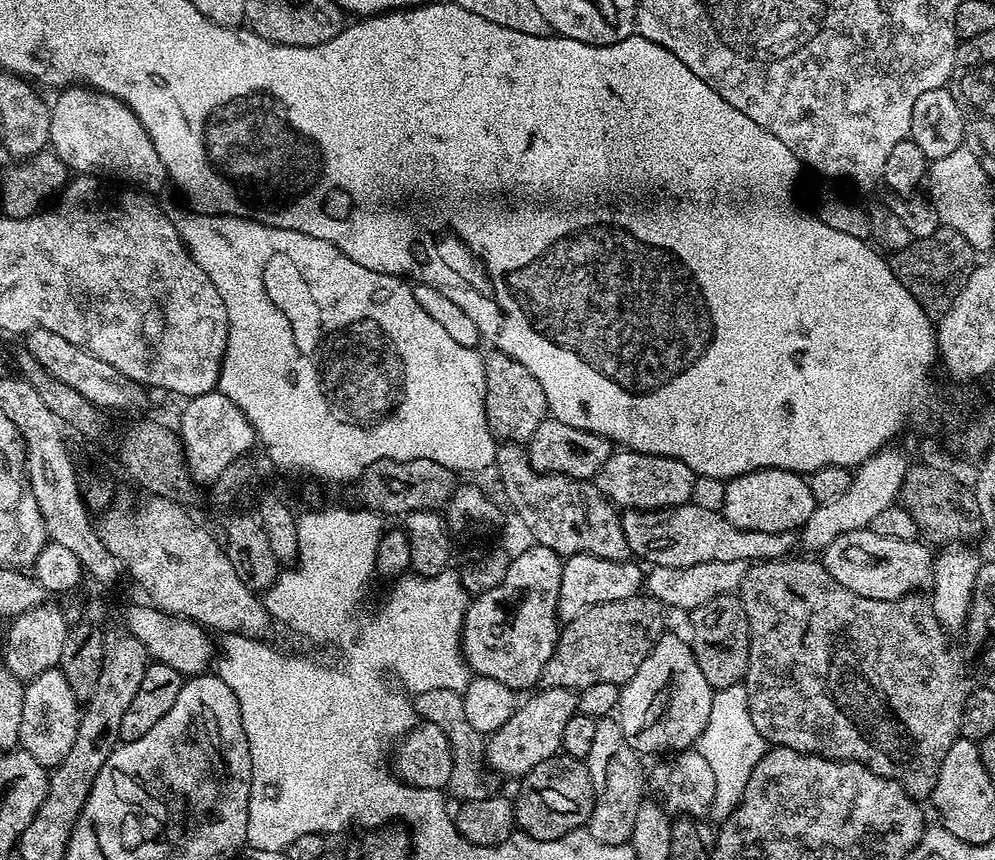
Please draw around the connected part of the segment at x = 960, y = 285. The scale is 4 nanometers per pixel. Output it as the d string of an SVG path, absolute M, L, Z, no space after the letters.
M941 227L924 239L913 239L906 250L895 253L890 260L896 277L914 294L925 312L941 316L964 288L976 265L976 250L953 227Z

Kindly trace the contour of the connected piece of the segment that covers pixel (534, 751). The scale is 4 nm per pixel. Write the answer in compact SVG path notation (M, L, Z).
M571 688L539 689L537 696L517 707L516 713L486 740L486 764L500 776L516 776L523 778L538 762L546 762L546 758L557 755L561 751L562 730L566 730L566 722L577 715L578 696Z

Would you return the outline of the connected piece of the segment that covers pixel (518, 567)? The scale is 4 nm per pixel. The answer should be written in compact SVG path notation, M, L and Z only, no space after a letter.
M533 543L531 547L509 559L503 581L492 588L485 588L469 608L467 605L463 609L464 628L460 631L460 646L469 669L475 675L494 678L494 682L502 682L502 686L517 690L540 684L540 675L554 650L558 635L556 598L560 592L562 557L541 544Z

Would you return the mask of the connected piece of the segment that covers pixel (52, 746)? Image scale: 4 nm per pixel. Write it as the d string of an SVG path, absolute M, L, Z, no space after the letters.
M59 667L48 669L27 681L22 702L22 730L20 731L20 744L23 751L32 755L45 768L49 770L55 768L62 762L62 758L66 758L66 754L70 754L70 746L74 746L80 714L77 698L70 690L70 684L66 682Z

